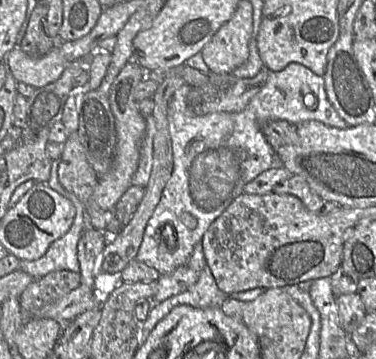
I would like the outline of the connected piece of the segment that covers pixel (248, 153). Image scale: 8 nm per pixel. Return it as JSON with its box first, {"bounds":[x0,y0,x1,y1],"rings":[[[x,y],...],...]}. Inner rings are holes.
{"bounds":[135,63,349,276],"rings":[[[290,63],[283,70],[277,72],[269,70],[264,86],[239,112],[215,112],[196,116],[189,111],[187,106],[187,96],[190,89],[189,85],[183,84],[174,91],[168,103],[167,121],[172,143],[173,171],[162,191],[159,203],[146,224],[142,242],[135,258],[156,269],[161,276],[174,272],[188,262],[195,245],[201,241],[213,221],[224,212],[236,197],[244,193],[245,184],[270,168],[282,166],[274,149],[260,130],[260,121],[278,119],[297,125],[305,121],[317,120],[336,128],[349,126],[328,99],[324,77],[315,74],[300,63]],[[307,94],[315,96],[314,108],[309,108],[304,104],[304,97]],[[183,213],[190,213],[196,217],[197,225],[194,229],[188,228],[181,221]]]}

